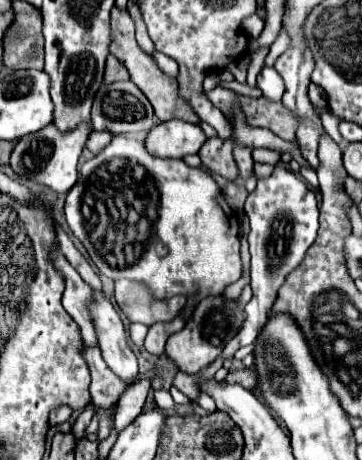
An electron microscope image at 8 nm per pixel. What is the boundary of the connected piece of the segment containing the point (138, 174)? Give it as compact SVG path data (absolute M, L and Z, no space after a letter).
M113 137L113 141L101 151L101 157L93 157L91 161L87 161L81 171L79 171L79 179L77 183L71 187L71 191L67 193L67 199L65 199L65 217L67 217L67 223L73 231L73 235L85 245L89 257L93 259L93 263L97 265L97 269L117 281L117 279L131 279L131 281L137 281L137 283L145 283L149 293L153 295L153 299L171 299L175 295L187 295L187 297L193 297L197 295L197 303L209 295L219 295L225 291L227 285L235 283L239 277L241 277L241 259L239 259L239 223L237 223L237 217L231 213L231 209L227 207L221 207L221 201L219 201L219 185L217 181L213 179L213 175L201 167L189 167L183 159L157 159L153 155L149 155L143 147L141 141L135 141L135 139L129 139L129 137Z

